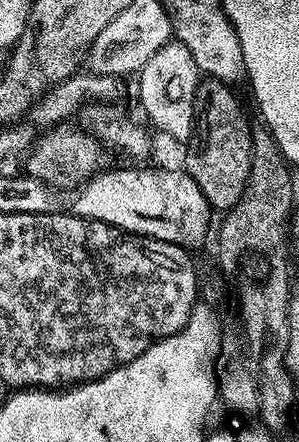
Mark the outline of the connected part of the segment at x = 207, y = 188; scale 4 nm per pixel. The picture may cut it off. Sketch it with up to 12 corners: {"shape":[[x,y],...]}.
{"shape":[[203,79],[185,172],[212,210],[241,199],[252,122],[230,84]]}

